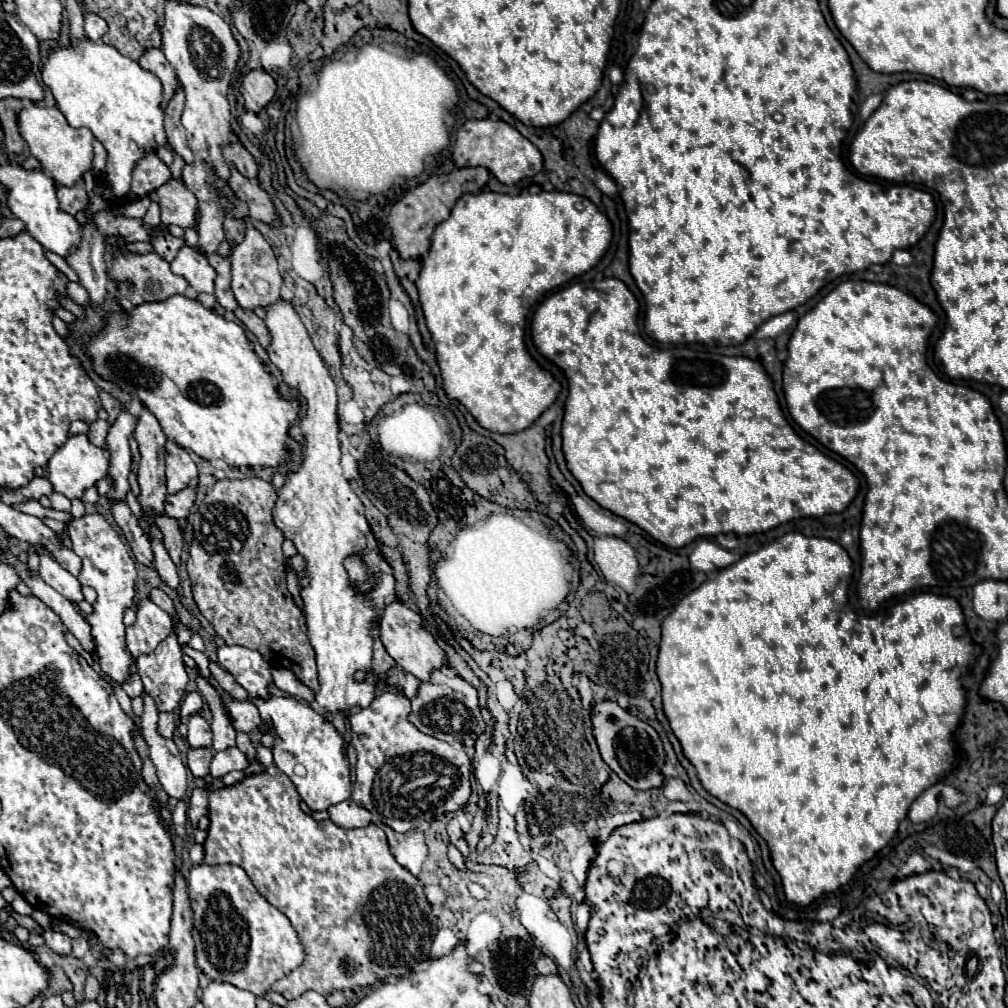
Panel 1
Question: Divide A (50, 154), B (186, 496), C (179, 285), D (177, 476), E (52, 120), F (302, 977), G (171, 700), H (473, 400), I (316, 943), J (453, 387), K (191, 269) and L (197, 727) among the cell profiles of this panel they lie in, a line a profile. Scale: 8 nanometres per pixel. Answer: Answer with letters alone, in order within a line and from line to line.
A E
B
C
D
F I
G
H J
K
L

